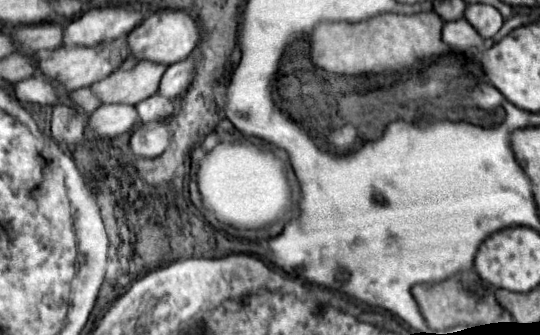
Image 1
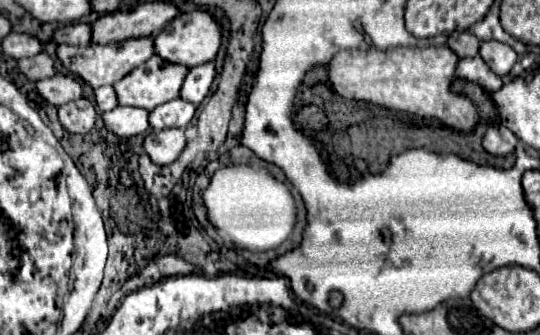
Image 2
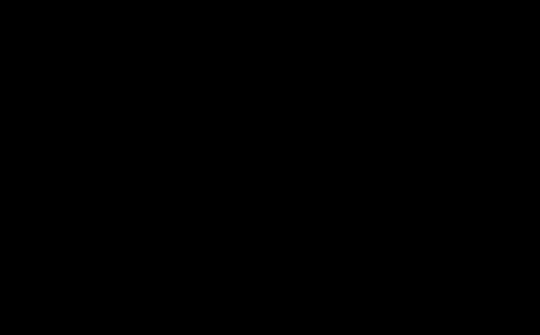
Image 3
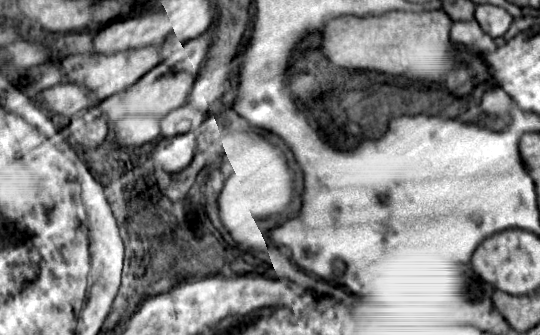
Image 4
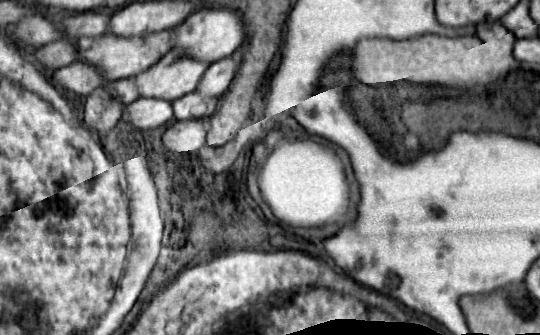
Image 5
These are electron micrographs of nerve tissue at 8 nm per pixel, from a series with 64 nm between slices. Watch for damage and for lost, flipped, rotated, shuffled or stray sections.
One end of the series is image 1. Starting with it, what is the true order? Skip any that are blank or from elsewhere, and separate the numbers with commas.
1, 5, 4, 2

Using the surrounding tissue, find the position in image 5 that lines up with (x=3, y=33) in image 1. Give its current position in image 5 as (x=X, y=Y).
(x=44, y=19)

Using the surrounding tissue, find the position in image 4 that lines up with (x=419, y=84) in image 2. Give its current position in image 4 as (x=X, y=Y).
(x=415, y=49)

